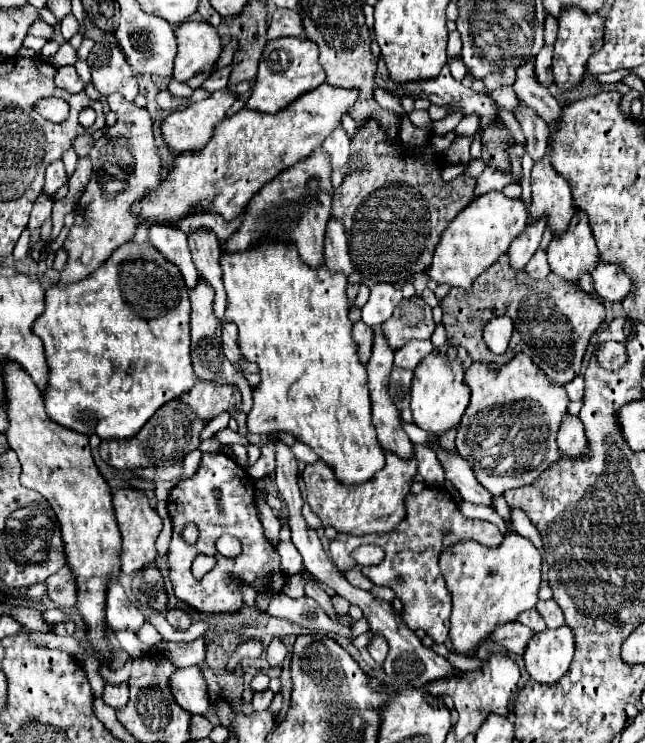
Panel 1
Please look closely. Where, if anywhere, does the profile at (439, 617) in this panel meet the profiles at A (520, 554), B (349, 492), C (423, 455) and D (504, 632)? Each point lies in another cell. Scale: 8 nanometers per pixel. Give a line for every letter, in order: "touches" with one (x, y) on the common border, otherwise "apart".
A: touches (440, 570)
B: touches (380, 532)
C: touches (435, 486)
D: apart

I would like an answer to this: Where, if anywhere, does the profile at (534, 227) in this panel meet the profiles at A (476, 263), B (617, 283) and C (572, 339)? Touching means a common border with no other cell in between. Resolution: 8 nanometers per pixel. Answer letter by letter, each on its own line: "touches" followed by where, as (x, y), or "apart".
A: touches (517, 235)
B: apart
C: touches (511, 265)

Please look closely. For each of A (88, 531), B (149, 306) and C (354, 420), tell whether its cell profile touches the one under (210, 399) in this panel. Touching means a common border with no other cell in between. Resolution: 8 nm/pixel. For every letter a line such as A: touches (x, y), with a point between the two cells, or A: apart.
A: apart
B: touches (189, 389)
C: touches (246, 424)

